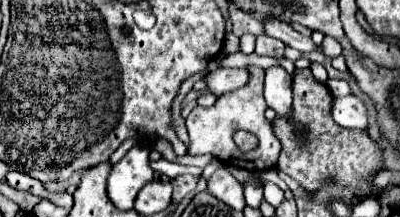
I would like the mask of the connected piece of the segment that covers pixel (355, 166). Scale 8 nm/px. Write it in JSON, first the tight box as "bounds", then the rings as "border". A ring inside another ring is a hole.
{"bounds":[275,69,383,201],"border":[[[295,69],[293,73],[293,119],[309,129],[309,141],[299,143],[293,137],[291,123],[275,119],[275,135],[283,143],[277,167],[299,183],[309,195],[315,195],[327,183],[335,187],[351,187],[357,201],[369,197],[371,181],[383,167],[383,149],[367,133],[339,127],[331,115],[333,95],[327,85],[315,81],[309,69]]]}

